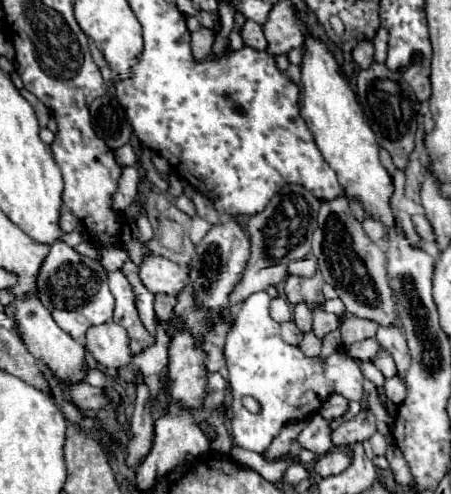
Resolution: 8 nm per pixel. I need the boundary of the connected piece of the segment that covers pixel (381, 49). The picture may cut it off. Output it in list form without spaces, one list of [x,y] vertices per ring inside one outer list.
[[[383,27],[377,29],[373,43],[375,43],[375,61],[383,63],[385,57],[387,57],[387,31]]]

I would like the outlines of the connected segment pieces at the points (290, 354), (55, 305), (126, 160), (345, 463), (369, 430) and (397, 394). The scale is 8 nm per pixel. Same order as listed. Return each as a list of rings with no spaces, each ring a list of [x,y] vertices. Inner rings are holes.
[[[259,291],[259,293],[251,293],[235,311],[235,321],[227,333],[227,343],[225,343],[225,361],[227,361],[227,379],[229,385],[233,389],[233,407],[231,407],[231,441],[235,447],[241,449],[249,449],[255,453],[265,453],[269,449],[269,443],[279,435],[281,427],[289,421],[303,421],[311,415],[315,415],[321,407],[321,403],[333,395],[339,393],[343,397],[347,397],[349,401],[361,401],[363,397],[363,375],[359,371],[359,367],[351,361],[345,359],[341,353],[333,353],[331,357],[327,357],[325,361],[309,359],[301,353],[299,347],[287,345],[281,339],[279,333],[279,323],[273,321],[269,317],[269,295],[267,291]],[[243,395],[251,395],[253,399],[257,399],[261,411],[259,413],[249,413],[243,405],[241,405],[241,397]]]
[[[61,239],[51,245],[37,279],[37,287],[39,299],[51,311],[55,323],[73,339],[83,339],[89,327],[109,323],[113,317],[113,295],[107,285],[107,271],[97,259],[79,255]]]
[[[127,143],[127,145],[123,145],[121,149],[117,149],[115,151],[115,159],[117,159],[117,163],[121,165],[121,167],[127,167],[127,165],[137,165],[137,153],[135,153],[135,149]]]
[[[329,451],[327,455],[315,461],[313,471],[321,477],[331,477],[331,475],[343,473],[349,467],[349,463],[351,463],[351,457],[345,451]]]
[[[361,409],[353,419],[341,423],[333,431],[331,439],[333,439],[335,447],[349,447],[353,443],[367,441],[375,431],[377,431],[375,415],[369,409]]]
[[[393,377],[385,381],[385,393],[391,401],[403,401],[405,399],[405,385],[401,383],[401,379]]]

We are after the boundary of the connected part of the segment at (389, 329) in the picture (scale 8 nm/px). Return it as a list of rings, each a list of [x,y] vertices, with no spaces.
[[[385,325],[385,327],[377,329],[375,337],[387,351],[391,351],[391,355],[397,363],[397,369],[399,369],[399,377],[403,379],[403,375],[409,367],[409,353],[407,353],[407,343],[405,343],[403,331],[397,325]]]

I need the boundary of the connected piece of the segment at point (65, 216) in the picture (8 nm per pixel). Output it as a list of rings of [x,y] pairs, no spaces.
[[[63,209],[63,211],[61,211],[59,226],[64,234],[73,231],[78,224],[79,220],[77,217],[73,217],[73,213],[69,213],[69,209]]]

